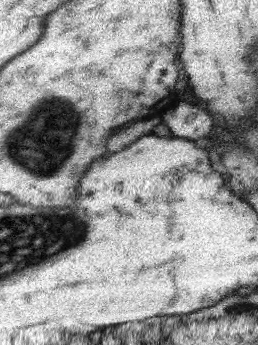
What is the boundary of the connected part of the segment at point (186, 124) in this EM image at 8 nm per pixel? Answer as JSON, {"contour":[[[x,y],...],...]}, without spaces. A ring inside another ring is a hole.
{"contour":[[[175,101],[161,113],[160,121],[169,129],[173,138],[194,142],[207,133],[213,125],[211,116],[201,108],[183,101]]]}

